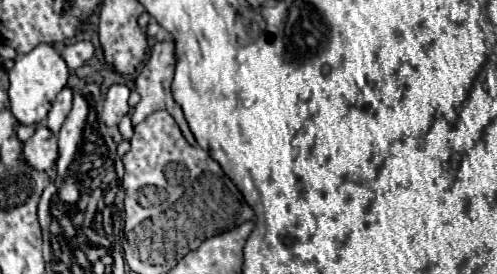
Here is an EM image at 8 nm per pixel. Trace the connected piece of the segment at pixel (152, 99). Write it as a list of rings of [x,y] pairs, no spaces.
[[[173,40],[157,42],[157,44],[151,48],[151,54],[149,54],[147,62],[143,64],[143,68],[139,70],[139,74],[137,74],[137,78],[135,78],[135,90],[139,92],[141,102],[139,102],[139,104],[135,106],[135,110],[131,112],[131,122],[133,122],[133,126],[135,126],[135,124],[143,122],[143,120],[145,120],[151,112],[157,112],[157,110],[167,110],[167,112],[173,116],[173,120],[177,122],[177,126],[181,128],[181,132],[183,132],[185,140],[187,140],[191,146],[195,146],[197,142],[195,142],[195,138],[193,138],[191,130],[189,130],[189,126],[187,126],[187,122],[185,122],[185,118],[183,118],[183,110],[177,106],[177,102],[173,102],[173,96],[171,96],[171,80],[173,80],[173,70],[175,70]]]

